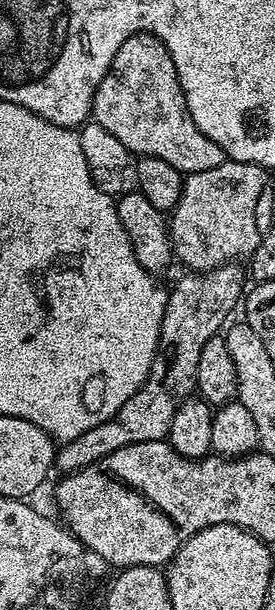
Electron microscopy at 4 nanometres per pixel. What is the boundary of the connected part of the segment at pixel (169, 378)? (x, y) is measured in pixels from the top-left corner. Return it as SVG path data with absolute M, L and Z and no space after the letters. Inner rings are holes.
M225 263L211 271L192 271L177 283L168 293L168 302L162 315L160 342L152 369L142 387L106 423L78 435L78 439L63 442L56 450L57 470L67 475L76 473L82 467L90 467L106 455L134 443L162 441L167 438L170 423L187 397L193 396L198 375L198 359L202 347L212 336L225 328L232 308L239 306L245 292L246 273L239 264ZM241 292L241 293L240 293ZM225 320L225 321L224 321Z

